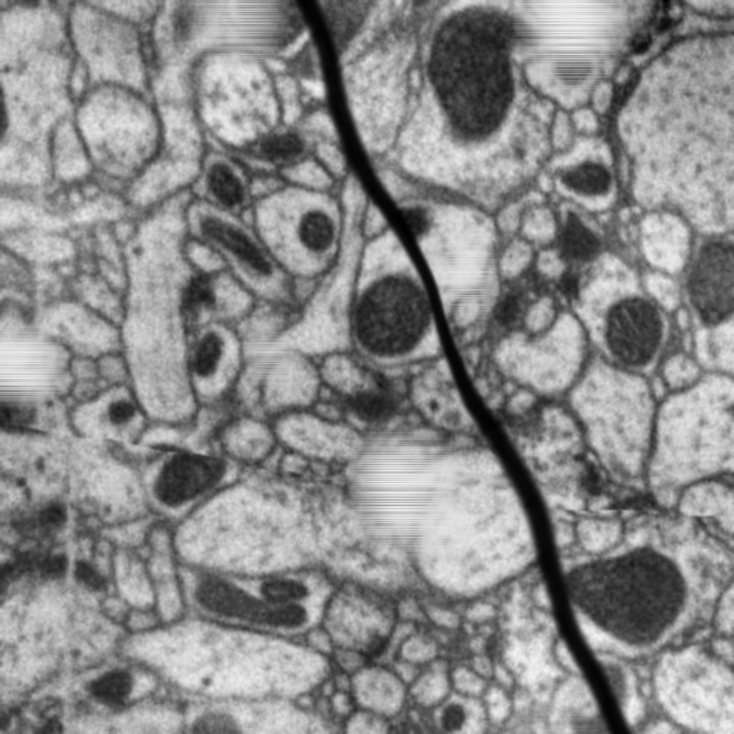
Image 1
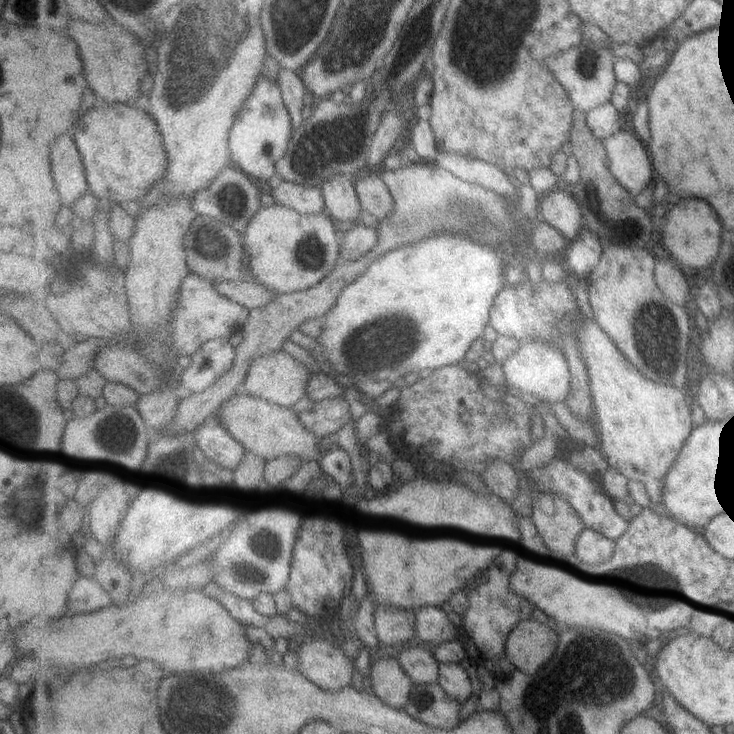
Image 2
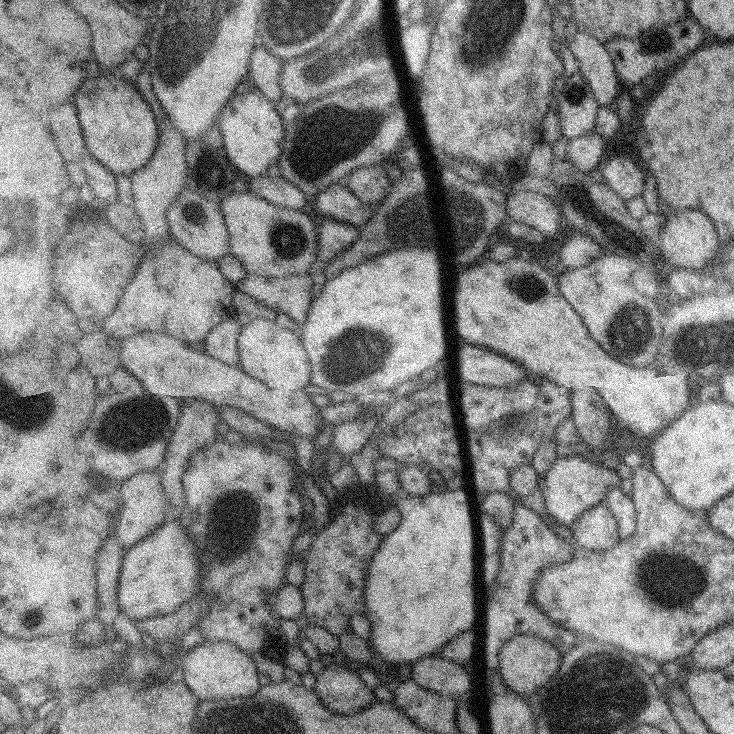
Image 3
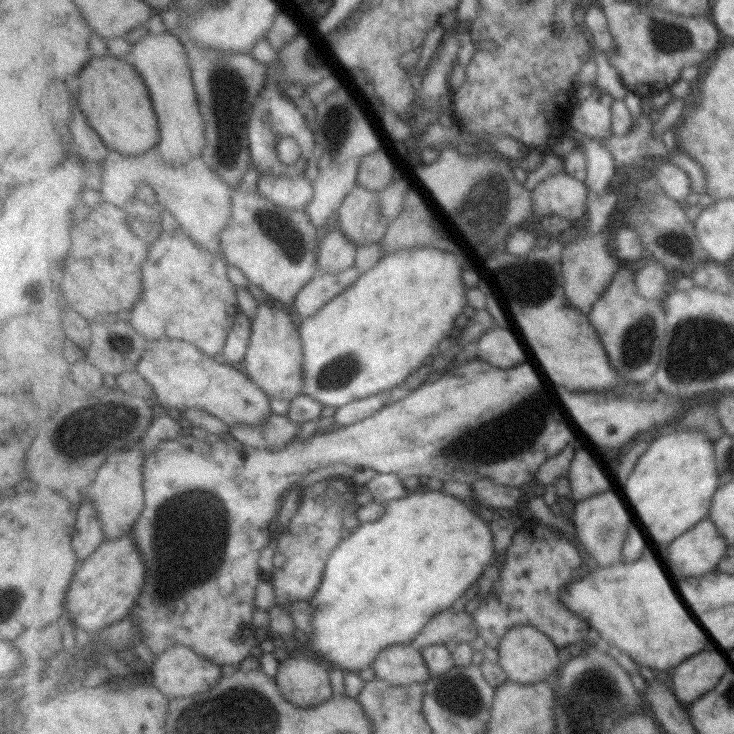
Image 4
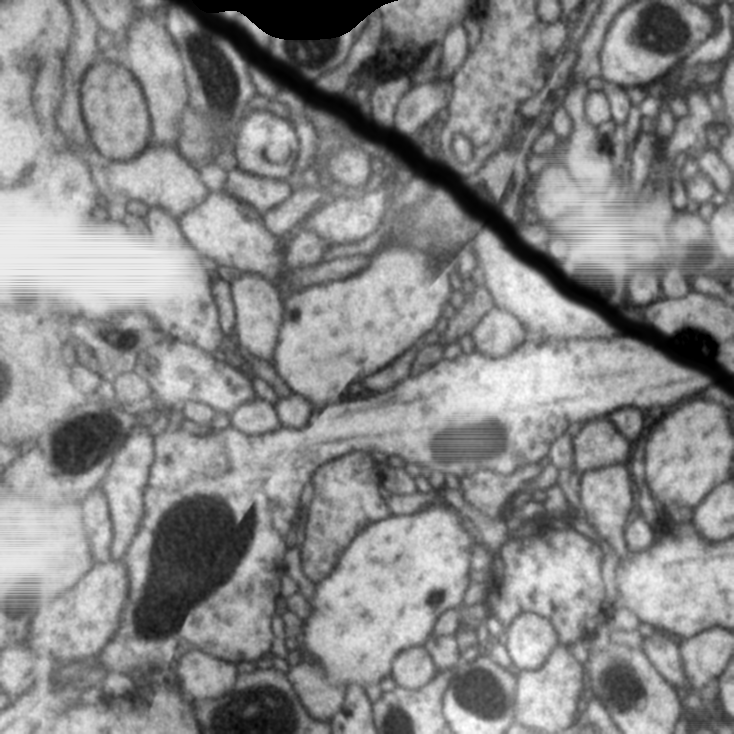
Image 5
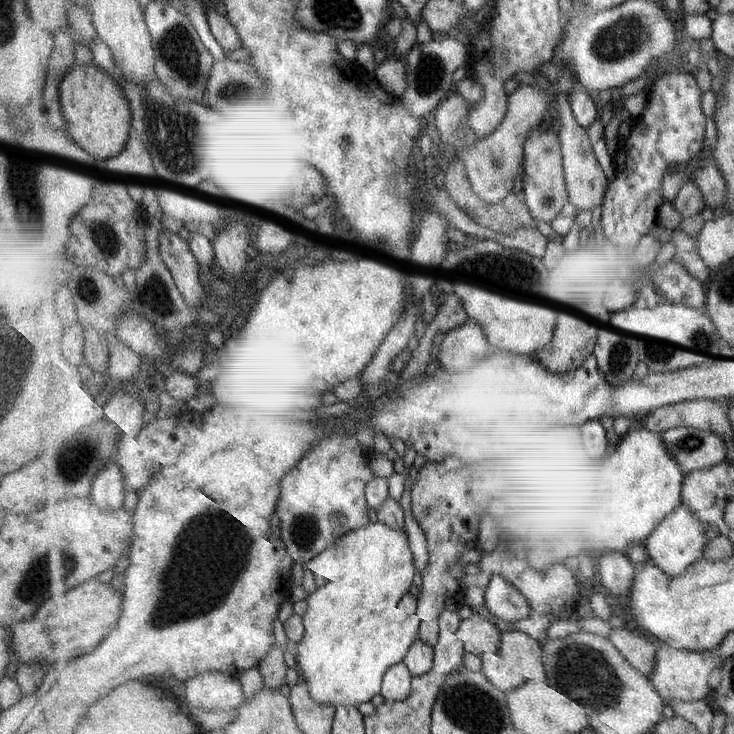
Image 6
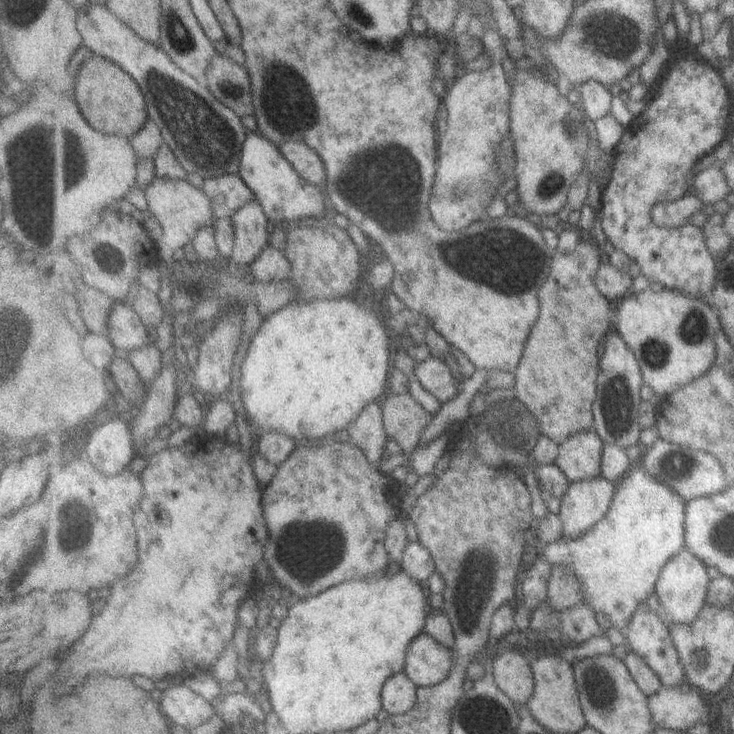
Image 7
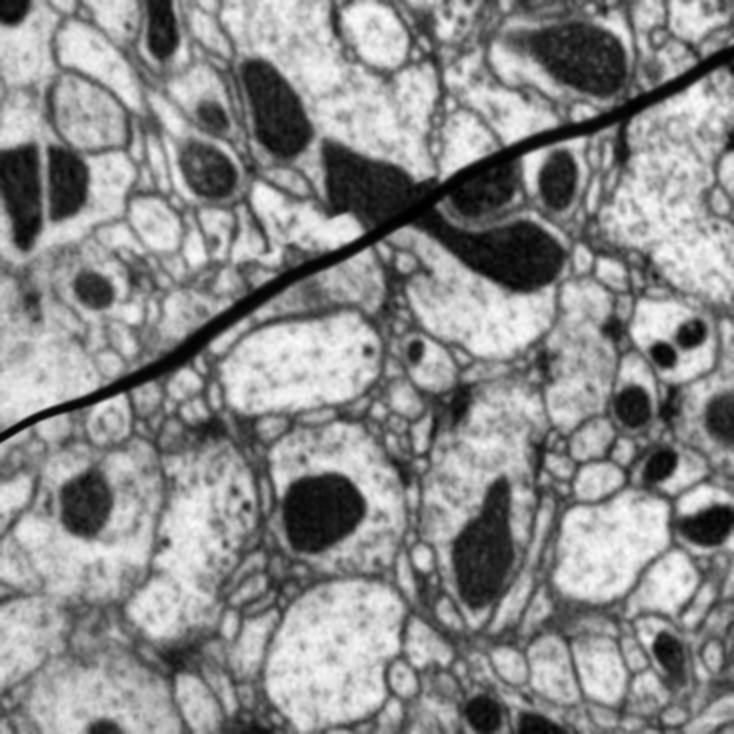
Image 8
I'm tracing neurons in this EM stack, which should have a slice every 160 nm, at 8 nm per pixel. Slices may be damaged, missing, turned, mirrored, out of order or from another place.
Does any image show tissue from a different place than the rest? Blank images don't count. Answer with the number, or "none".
none

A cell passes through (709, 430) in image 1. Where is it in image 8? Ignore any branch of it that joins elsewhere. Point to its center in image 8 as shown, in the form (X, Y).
(602, 549)

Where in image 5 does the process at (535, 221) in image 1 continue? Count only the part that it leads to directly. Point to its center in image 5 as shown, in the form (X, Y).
(557, 197)

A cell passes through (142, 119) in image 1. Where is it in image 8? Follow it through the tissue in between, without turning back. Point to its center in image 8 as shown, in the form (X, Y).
(87, 116)

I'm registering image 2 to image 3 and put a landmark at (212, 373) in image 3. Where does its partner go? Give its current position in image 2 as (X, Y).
(206, 381)

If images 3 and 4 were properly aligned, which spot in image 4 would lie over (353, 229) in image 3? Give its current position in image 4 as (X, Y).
(369, 228)

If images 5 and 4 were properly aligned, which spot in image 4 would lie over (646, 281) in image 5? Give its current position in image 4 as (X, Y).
(644, 275)

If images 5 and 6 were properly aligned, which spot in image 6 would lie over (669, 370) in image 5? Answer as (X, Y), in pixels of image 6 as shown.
(626, 391)

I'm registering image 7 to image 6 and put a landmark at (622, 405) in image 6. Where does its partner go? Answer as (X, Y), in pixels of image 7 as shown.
(634, 415)

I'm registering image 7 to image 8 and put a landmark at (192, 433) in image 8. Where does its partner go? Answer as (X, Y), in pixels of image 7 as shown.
(190, 465)

